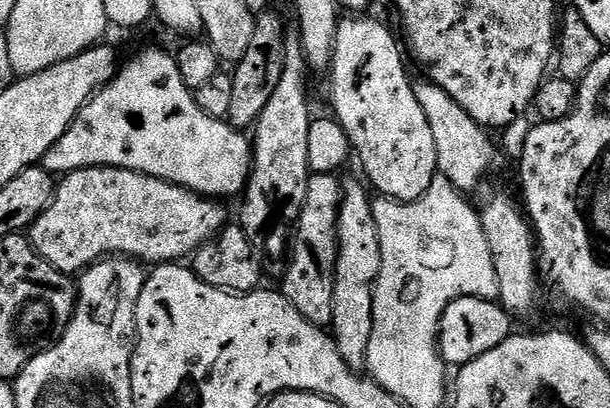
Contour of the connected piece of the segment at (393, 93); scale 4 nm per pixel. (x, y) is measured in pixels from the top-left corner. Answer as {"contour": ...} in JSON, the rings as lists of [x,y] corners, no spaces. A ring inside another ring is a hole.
{"contour":[[[347,17],[339,24],[335,52],[329,68],[331,103],[335,106],[333,115],[345,129],[357,159],[359,155],[359,163],[367,174],[366,182],[376,192],[379,190],[380,196],[401,203],[412,203],[429,189],[439,169],[437,145],[433,145],[433,129],[429,129],[429,121],[425,121],[425,113],[421,113],[413,79],[407,76],[407,67],[403,64],[398,41],[391,36],[391,31],[385,24],[363,18],[367,17]]]}

